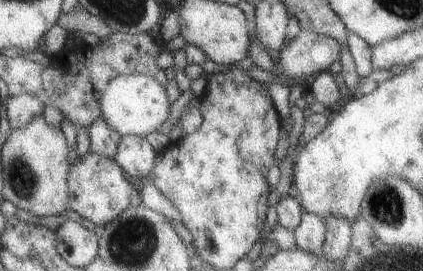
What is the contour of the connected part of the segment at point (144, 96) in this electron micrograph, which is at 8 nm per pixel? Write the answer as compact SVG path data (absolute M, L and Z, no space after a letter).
M135 73L122 74L109 82L101 97L101 108L106 123L120 135L146 137L152 131L160 131L160 127L170 119L172 103L163 83L151 75Z

